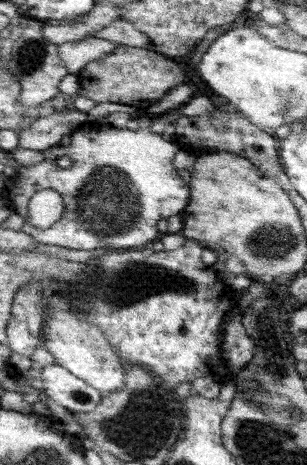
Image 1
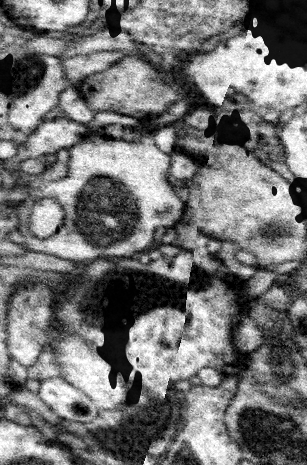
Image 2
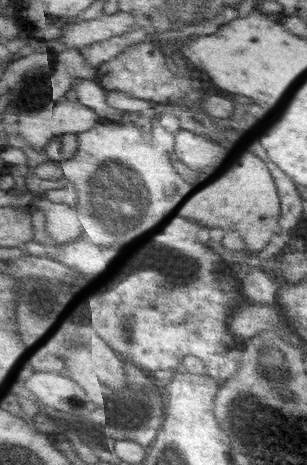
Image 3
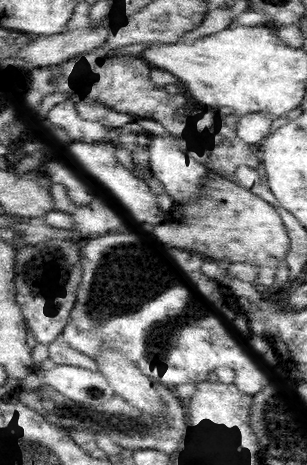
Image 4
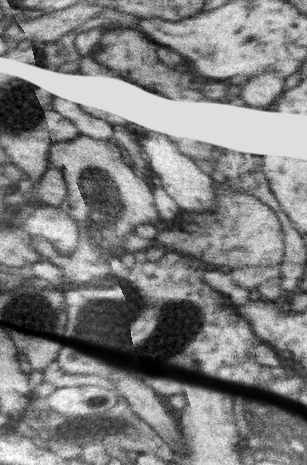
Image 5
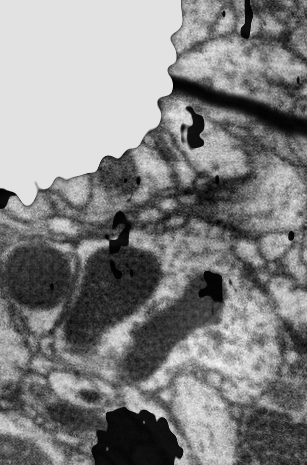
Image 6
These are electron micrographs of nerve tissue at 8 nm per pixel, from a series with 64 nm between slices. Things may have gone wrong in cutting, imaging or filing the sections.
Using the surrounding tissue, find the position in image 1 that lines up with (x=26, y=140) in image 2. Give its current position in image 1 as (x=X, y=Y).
(x=29, y=129)

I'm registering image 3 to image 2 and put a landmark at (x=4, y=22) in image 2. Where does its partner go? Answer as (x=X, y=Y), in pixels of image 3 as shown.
(x=19, y=34)

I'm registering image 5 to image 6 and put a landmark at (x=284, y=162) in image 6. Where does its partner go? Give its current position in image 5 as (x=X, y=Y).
(x=258, y=202)

